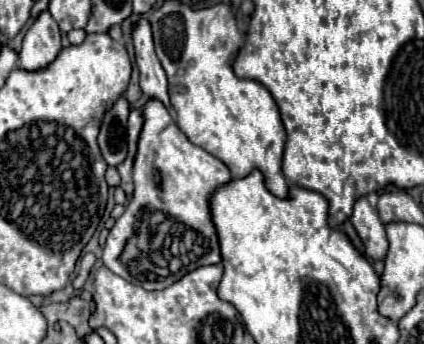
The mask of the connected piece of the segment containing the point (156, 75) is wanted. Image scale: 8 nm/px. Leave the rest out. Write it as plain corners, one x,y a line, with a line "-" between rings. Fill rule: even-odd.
138,17
132,25
132,43
134,43
136,65
138,65
138,71
140,71
142,93
146,97
160,99
170,109
166,73
164,73
164,69
162,69
162,65
160,65
160,61
154,53
150,23
144,17

